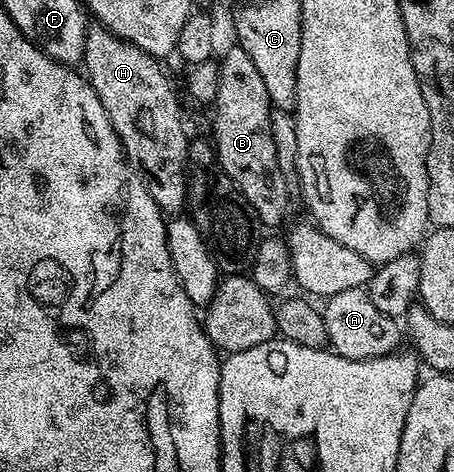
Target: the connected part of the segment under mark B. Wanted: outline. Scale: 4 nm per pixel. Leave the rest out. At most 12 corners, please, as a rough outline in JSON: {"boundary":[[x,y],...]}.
{"boundary":[[240,46],[219,60],[211,140],[261,225],[289,212],[274,107]]}

